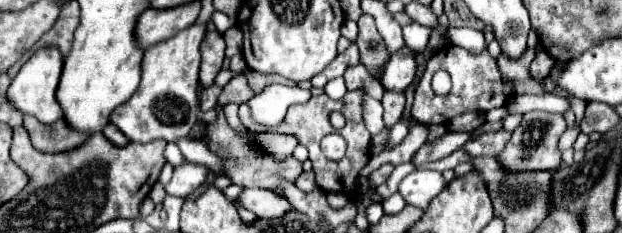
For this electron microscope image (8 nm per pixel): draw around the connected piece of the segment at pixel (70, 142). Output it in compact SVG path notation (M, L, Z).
M24 116L24 128L30 134L30 142L40 152L50 152L50 154L72 150L88 140L88 134L70 130L64 120L58 120L50 126L44 126L42 122L38 122L32 116Z

